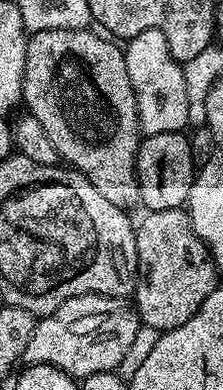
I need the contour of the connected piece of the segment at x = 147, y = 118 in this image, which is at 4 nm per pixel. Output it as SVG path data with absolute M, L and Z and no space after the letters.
M147 29L134 35L123 46L126 71L136 96L136 114L141 134L179 133L189 128L188 84L184 65L170 55L166 35L160 29Z

